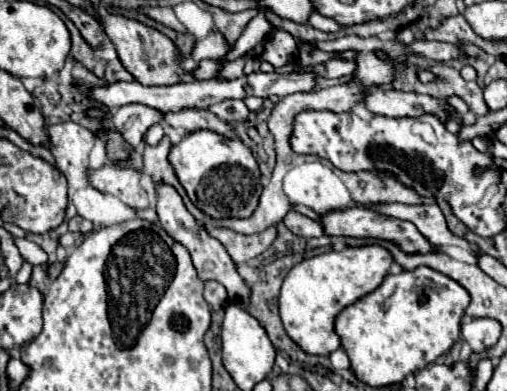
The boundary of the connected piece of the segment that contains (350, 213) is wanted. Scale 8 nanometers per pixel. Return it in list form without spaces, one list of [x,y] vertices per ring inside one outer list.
[[[347,207],[339,211],[319,213],[319,223],[325,231],[325,235],[343,235],[343,237],[379,237],[379,239],[393,239],[403,251],[433,251],[435,247],[417,231],[417,227],[409,221],[393,219],[387,215],[381,215],[369,207]]]

